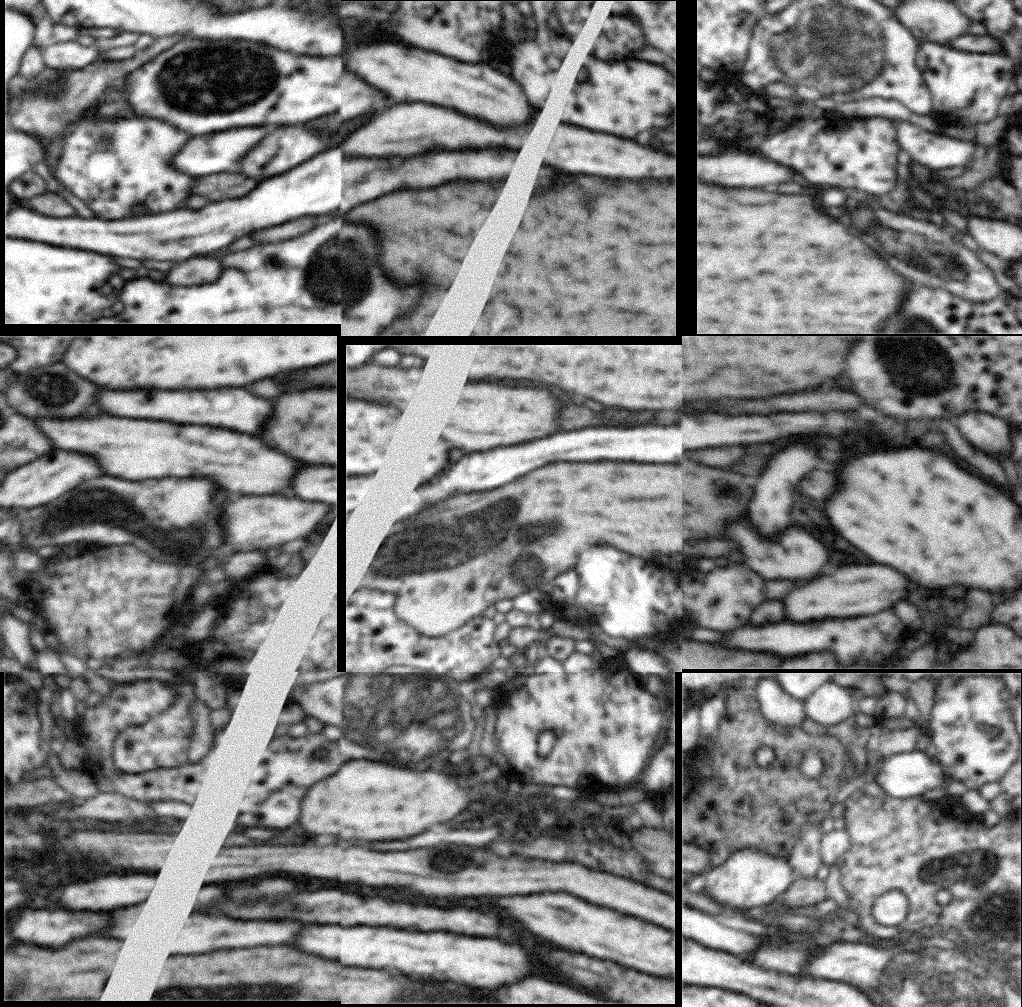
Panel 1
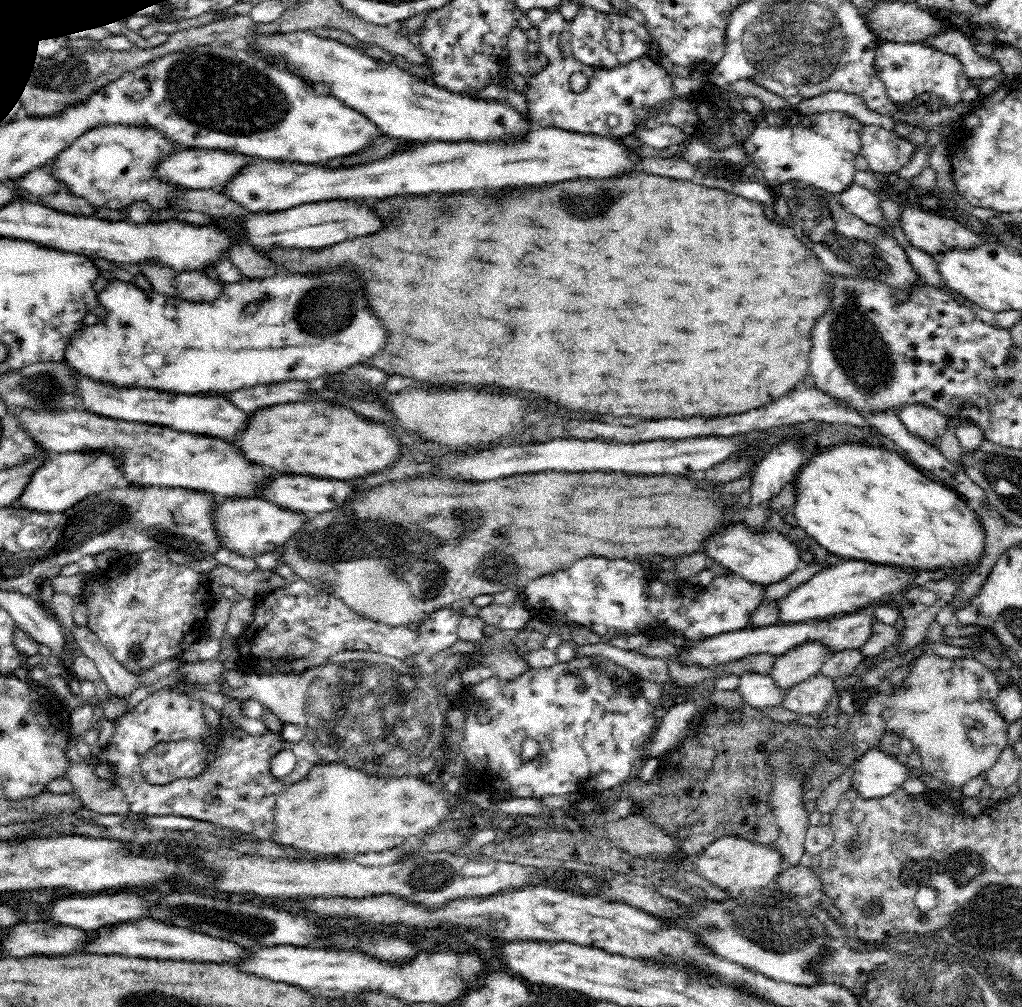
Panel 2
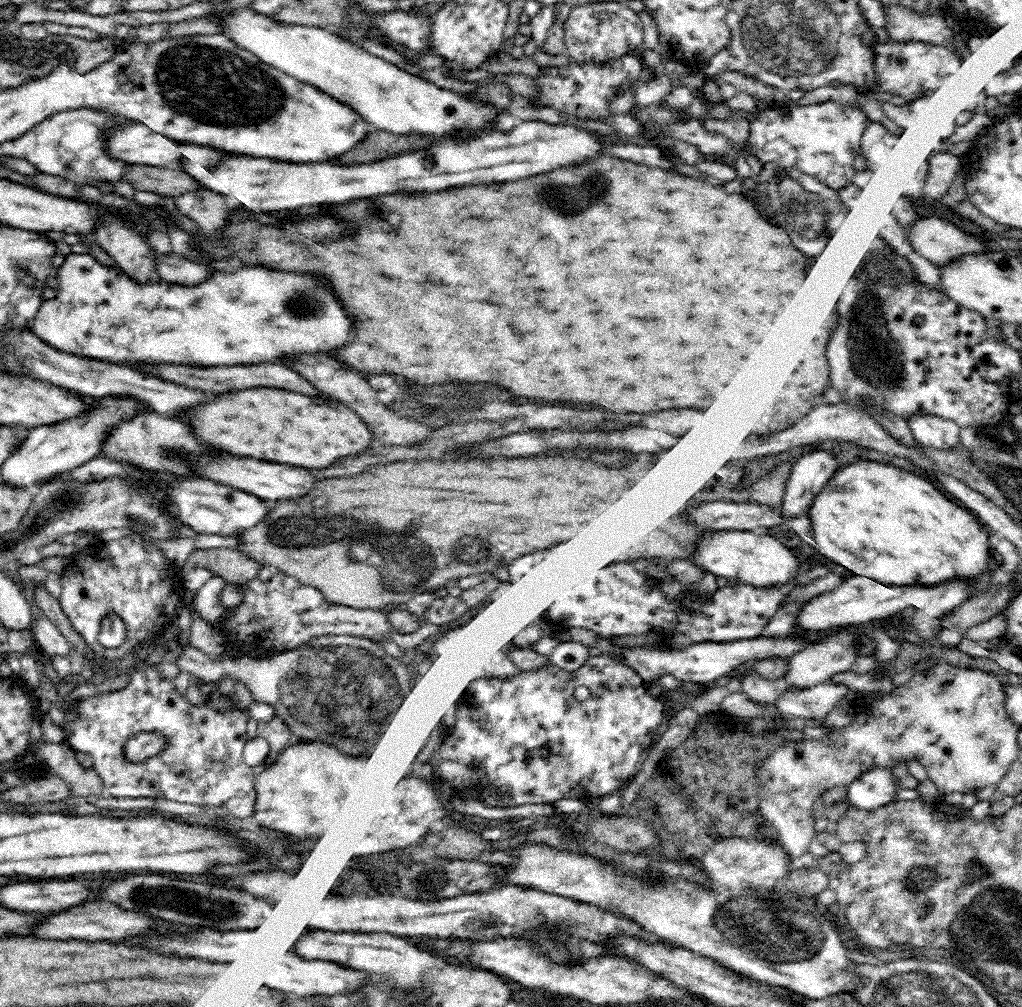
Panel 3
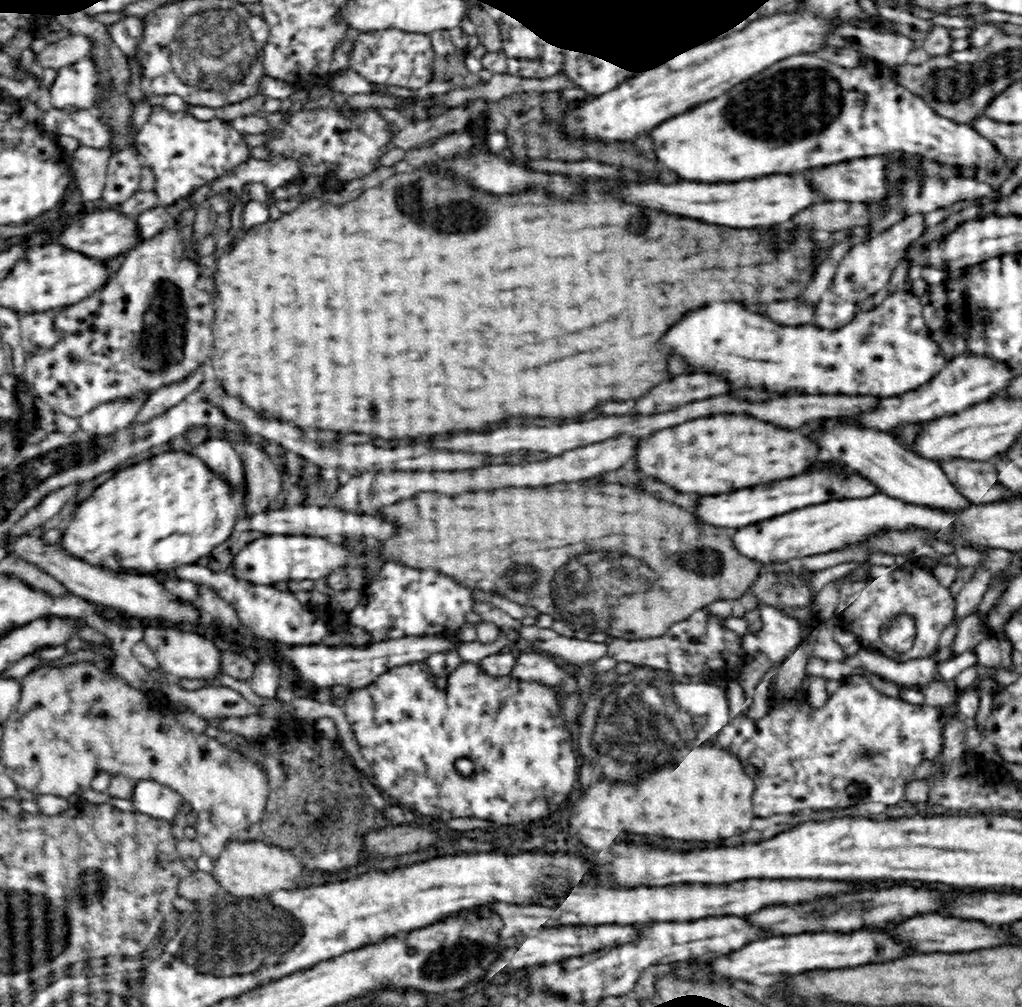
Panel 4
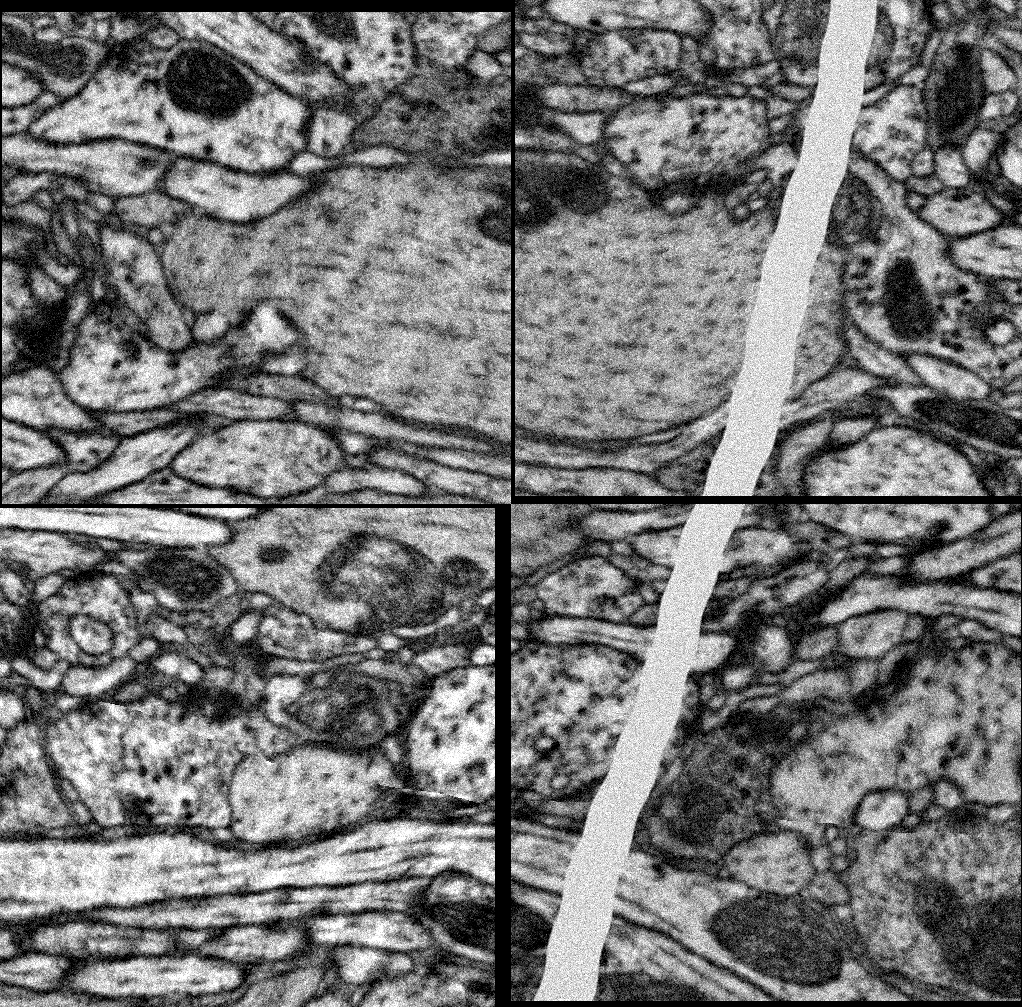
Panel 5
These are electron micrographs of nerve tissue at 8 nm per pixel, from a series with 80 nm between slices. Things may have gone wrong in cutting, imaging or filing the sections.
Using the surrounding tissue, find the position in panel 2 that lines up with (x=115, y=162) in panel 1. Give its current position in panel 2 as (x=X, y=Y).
(x=124, y=156)

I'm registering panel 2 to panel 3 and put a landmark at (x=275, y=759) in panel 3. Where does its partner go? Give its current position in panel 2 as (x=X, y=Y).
(x=298, y=777)

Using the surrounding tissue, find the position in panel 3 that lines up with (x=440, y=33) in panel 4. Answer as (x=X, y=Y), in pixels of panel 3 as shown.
(x=561, y=11)

